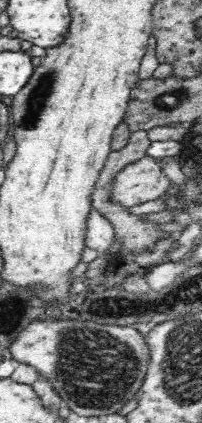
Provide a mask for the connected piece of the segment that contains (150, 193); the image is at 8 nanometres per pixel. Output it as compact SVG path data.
M146 156L118 171L111 180L108 203L135 207L167 193L169 178L161 172L155 158Z

